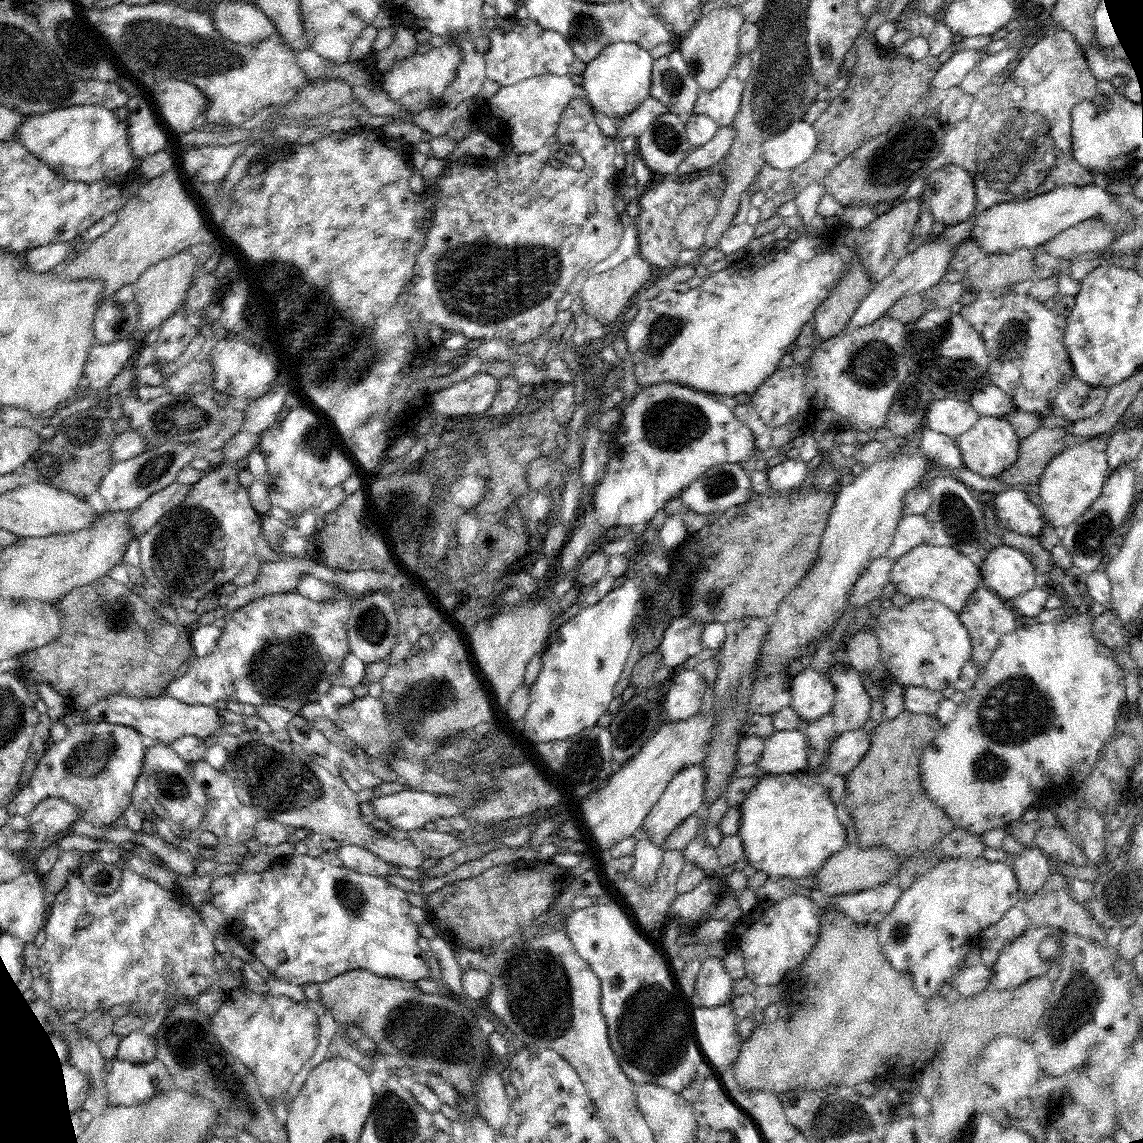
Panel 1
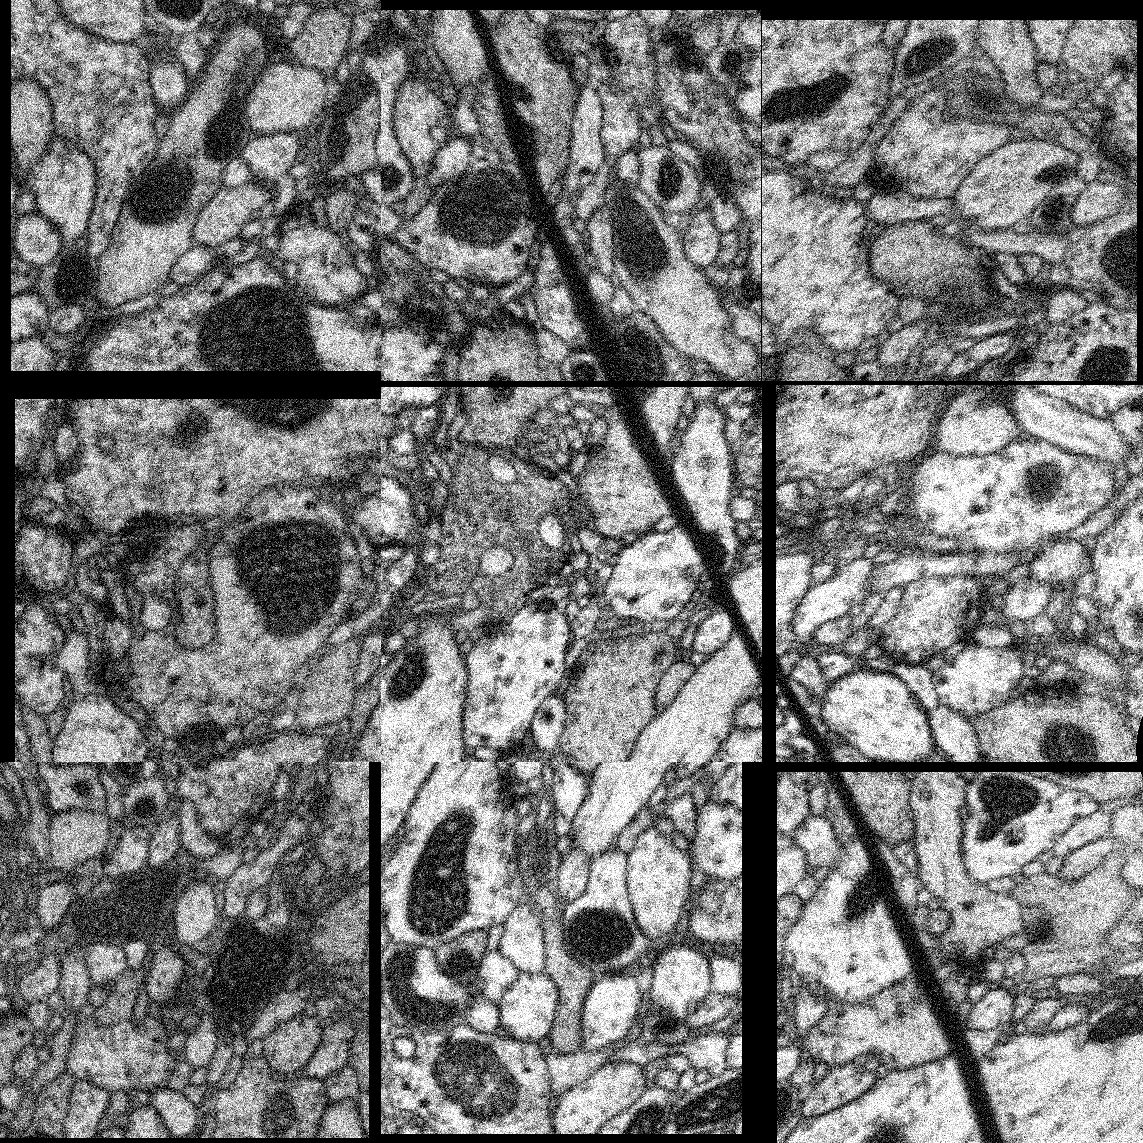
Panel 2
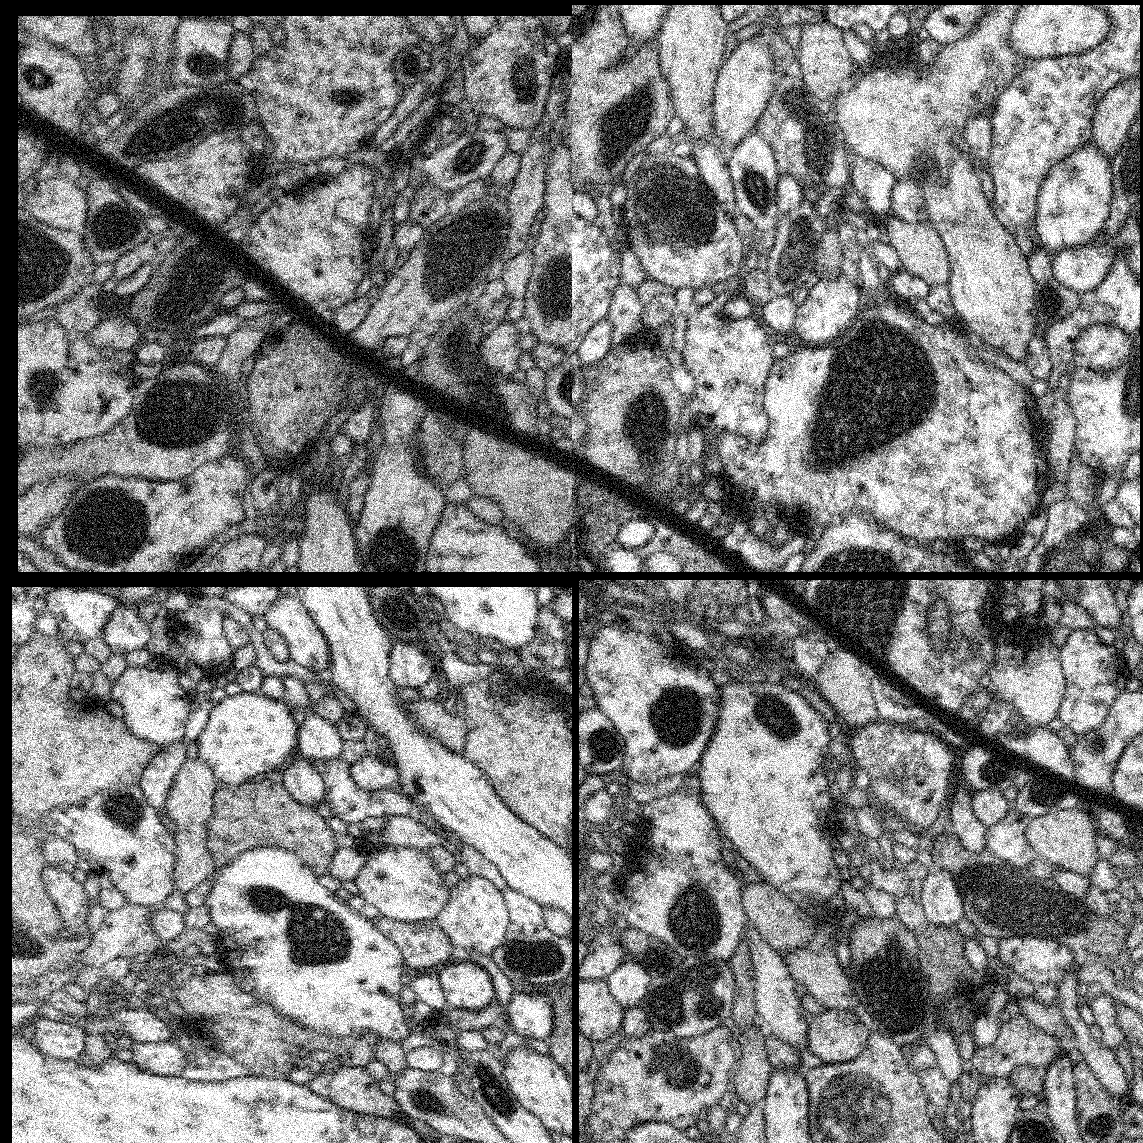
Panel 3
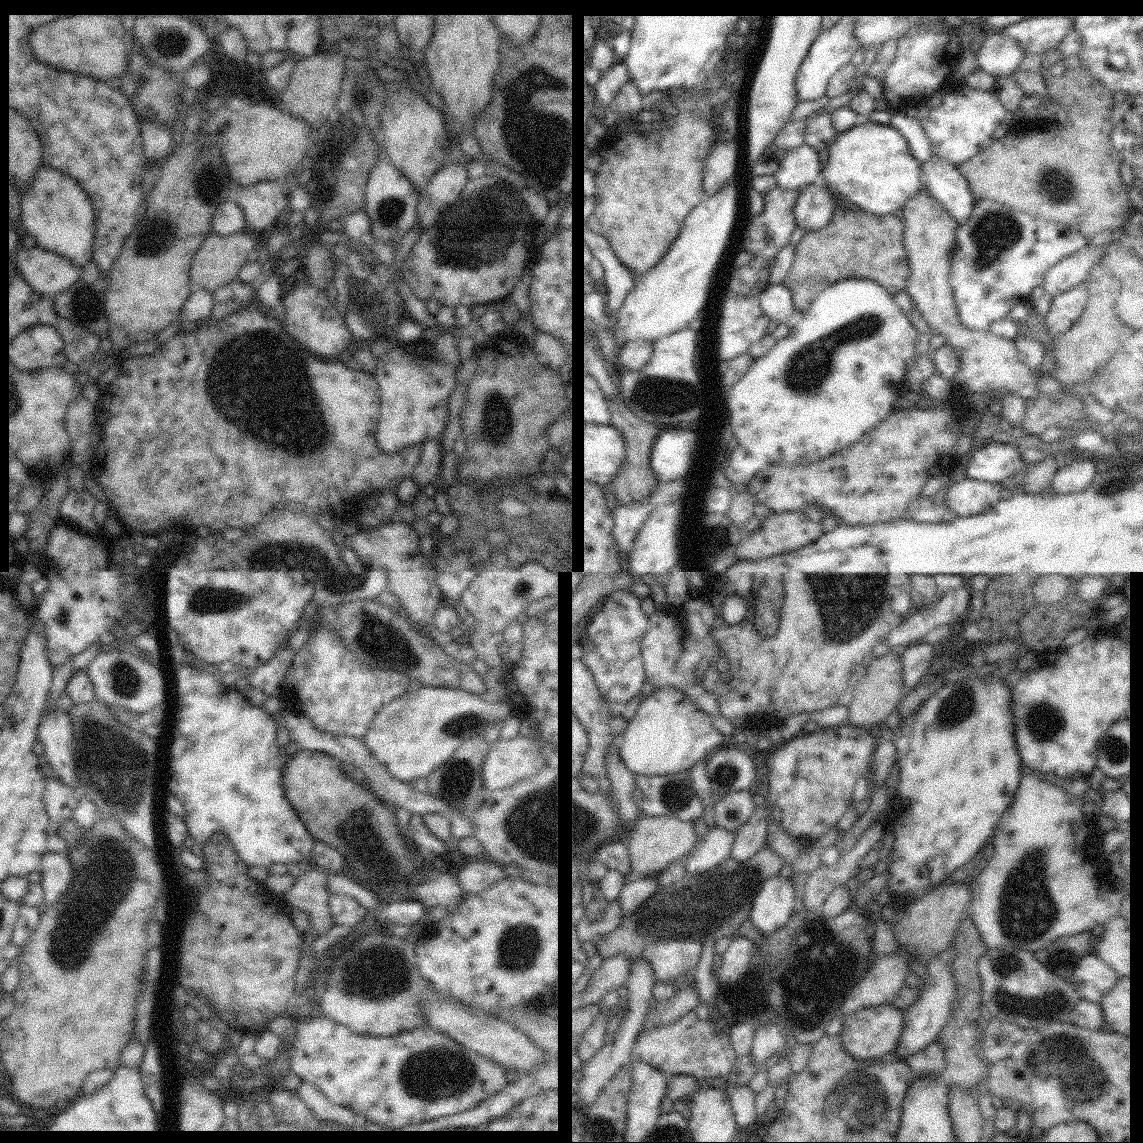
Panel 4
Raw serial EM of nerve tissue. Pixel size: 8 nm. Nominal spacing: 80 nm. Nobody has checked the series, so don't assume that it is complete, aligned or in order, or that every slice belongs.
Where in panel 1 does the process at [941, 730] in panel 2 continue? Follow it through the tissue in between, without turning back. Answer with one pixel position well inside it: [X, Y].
[870, 904]

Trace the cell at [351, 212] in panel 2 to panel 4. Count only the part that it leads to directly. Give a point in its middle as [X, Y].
[320, 266]

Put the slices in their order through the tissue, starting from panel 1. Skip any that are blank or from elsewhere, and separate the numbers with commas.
1, 3, 4, 2

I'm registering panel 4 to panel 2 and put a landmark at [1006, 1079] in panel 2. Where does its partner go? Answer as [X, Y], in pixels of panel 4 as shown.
[1015, 532]

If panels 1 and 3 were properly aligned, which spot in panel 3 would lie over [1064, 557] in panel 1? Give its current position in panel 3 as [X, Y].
[468, 1040]

